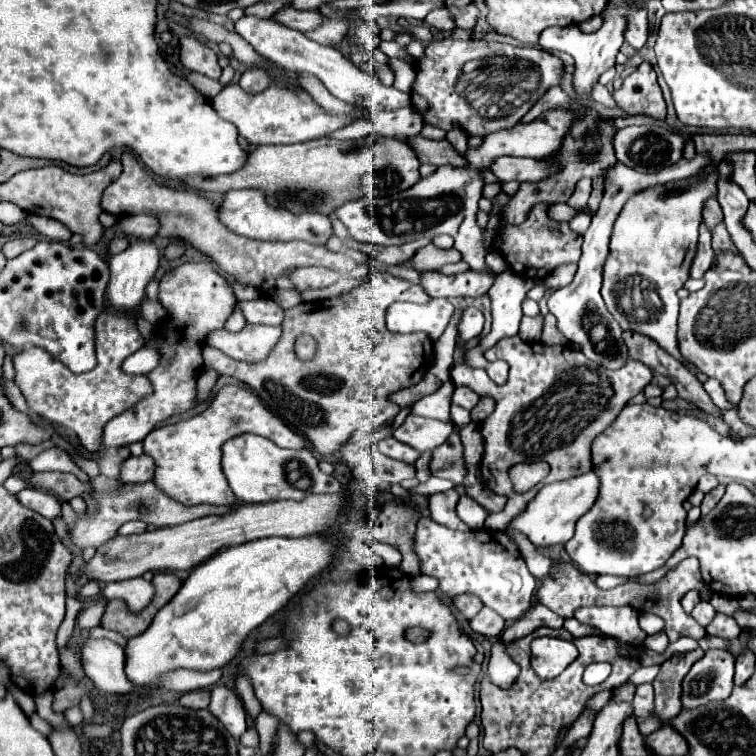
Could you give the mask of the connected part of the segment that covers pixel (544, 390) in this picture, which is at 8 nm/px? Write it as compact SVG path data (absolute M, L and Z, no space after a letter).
M520 336L502 338L490 350L484 352L488 362L506 360L510 366L510 376L506 384L498 386L492 382L482 368L472 368L466 364L464 356L452 368L450 378L456 386L466 386L478 396L492 396L496 402L494 412L482 424L484 436L484 458L482 458L482 482L496 492L508 496L506 508L500 514L490 514L486 518L486 528L506 530L508 524L526 510L528 502L538 494L540 484L528 492L516 492L510 484L510 466L524 462L524 454L548 454L550 474L548 482L568 480L578 474L592 470L592 442L604 432L620 414L620 410L644 386L652 380L652 370L638 360L628 360L618 370L608 370L602 366L594 368L582 352L568 346L544 346L542 342L524 342Z

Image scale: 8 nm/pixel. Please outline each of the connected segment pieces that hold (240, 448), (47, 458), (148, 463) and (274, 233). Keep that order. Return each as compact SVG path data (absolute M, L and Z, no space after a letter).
M240 434L224 444L222 468L232 492L242 502L272 502L252 498L298 500L306 498L306 494L332 494L334 490L340 490L340 482L318 468L318 460L308 448L284 450L264 436L254 434Z
M48 448L48 450L40 452L36 458L30 460L30 466L32 466L34 472L52 472L52 470L56 470L56 472L74 472L74 476L88 482L88 476L60 448Z
M148 454L130 456L122 464L120 482L150 482L154 478L154 460Z
M262 190L228 192L220 204L220 220L232 232L252 240L304 240L310 244L326 244L326 240L332 236L332 224L328 216L314 212L292 214L286 208L274 208L266 202Z

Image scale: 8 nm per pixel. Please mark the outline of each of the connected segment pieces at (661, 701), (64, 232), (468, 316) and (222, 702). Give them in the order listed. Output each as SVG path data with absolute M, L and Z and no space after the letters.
M698 648L688 654L674 654L660 666L660 672L652 686L656 690L656 700L654 700L656 716L662 722L668 722L670 718L674 718L674 714L682 710L682 702L680 702L682 680L692 668L692 664L702 656L704 656L704 650Z
M28 214L26 216L26 222L36 228L38 234L46 236L48 240L60 240L60 242L68 242L72 232L58 220L52 220L52 218L44 218L44 216L36 216L36 214Z
M466 308L462 314L462 320L458 324L458 334L464 342L468 342L474 336L482 334L482 326L484 326L484 316L478 308Z
M224 686L212 688L208 710L226 726L226 730L230 730L230 734L234 734L234 738L240 738L246 732L246 712L232 690Z

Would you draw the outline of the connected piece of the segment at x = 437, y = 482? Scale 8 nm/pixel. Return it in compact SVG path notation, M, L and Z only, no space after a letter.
M432 476L426 483L418 484L412 492L415 494L424 494L424 496L432 496L436 492L446 492L446 490L452 490L452 488L454 488L454 482Z

